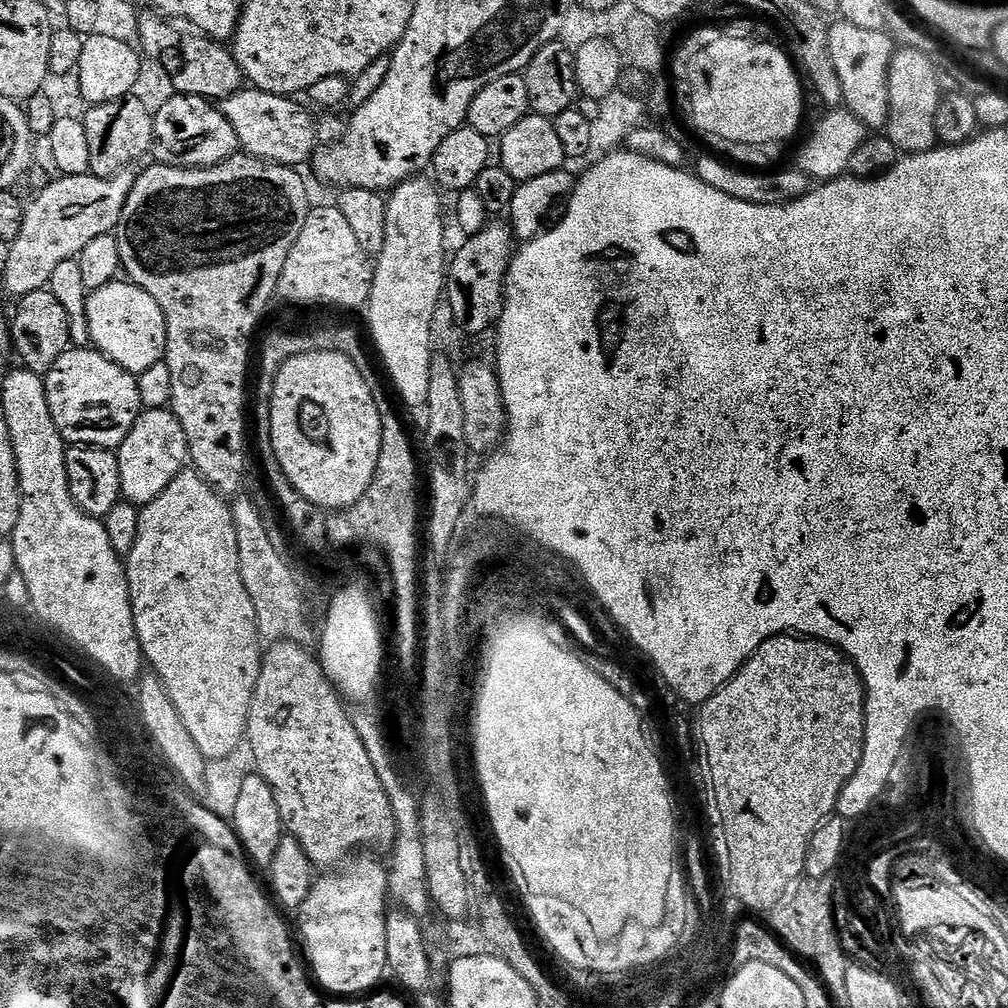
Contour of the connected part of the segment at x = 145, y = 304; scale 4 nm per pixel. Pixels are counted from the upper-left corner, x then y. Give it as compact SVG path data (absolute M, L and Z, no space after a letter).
M117 278L95 289L87 297L85 316L95 351L107 356L125 372L141 374L165 359L168 323L162 314L162 306L158 306L158 302L154 302L154 298L137 284Z

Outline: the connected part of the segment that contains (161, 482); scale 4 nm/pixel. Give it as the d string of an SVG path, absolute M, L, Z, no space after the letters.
M167 407L141 411L130 434L120 443L118 461L120 464L120 490L129 504L149 504L170 484L189 463L188 439L176 415Z

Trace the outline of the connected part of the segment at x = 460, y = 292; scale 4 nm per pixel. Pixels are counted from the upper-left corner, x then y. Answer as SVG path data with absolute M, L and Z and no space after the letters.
M485 223L484 227L475 236L465 239L464 245L456 252L456 257L451 257L450 263L446 268L446 308L452 311L452 316L456 319L458 327L476 336L484 331L502 316L502 305L504 302L504 279L508 276L508 266L514 255L513 244L514 233L507 223L492 224Z

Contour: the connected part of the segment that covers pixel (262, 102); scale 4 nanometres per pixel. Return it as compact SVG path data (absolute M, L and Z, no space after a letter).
M249 87L230 95L219 103L219 110L223 117L230 122L238 136L239 149L250 157L265 164L282 165L286 168L298 168L304 163L318 146L318 126L314 124L311 114L298 103L297 99L272 95L260 89Z

